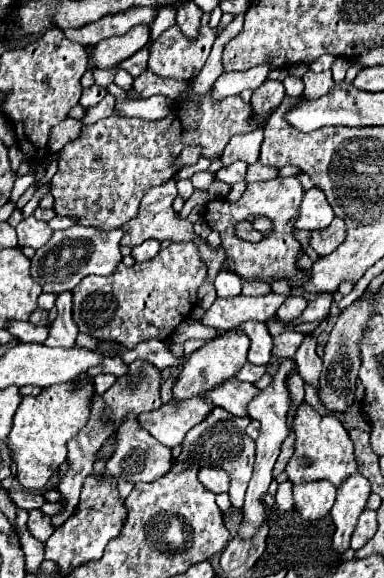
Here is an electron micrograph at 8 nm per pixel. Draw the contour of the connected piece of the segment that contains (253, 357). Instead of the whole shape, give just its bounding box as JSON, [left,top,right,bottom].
[241,322,273,366]

